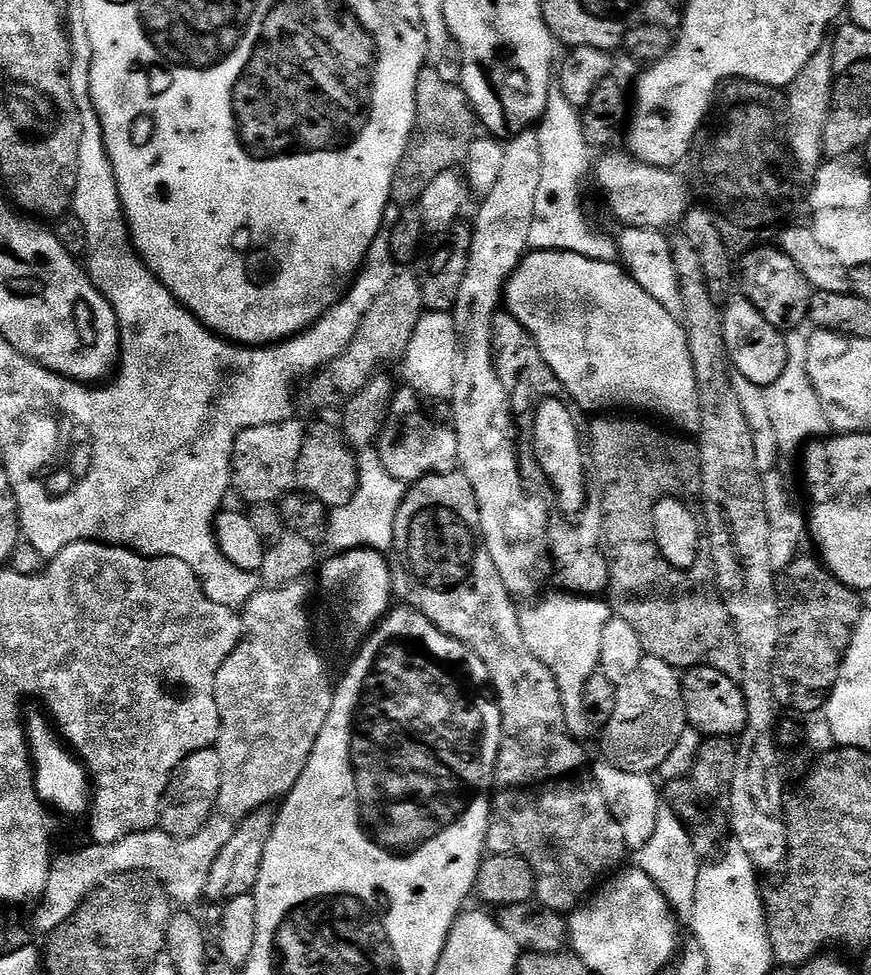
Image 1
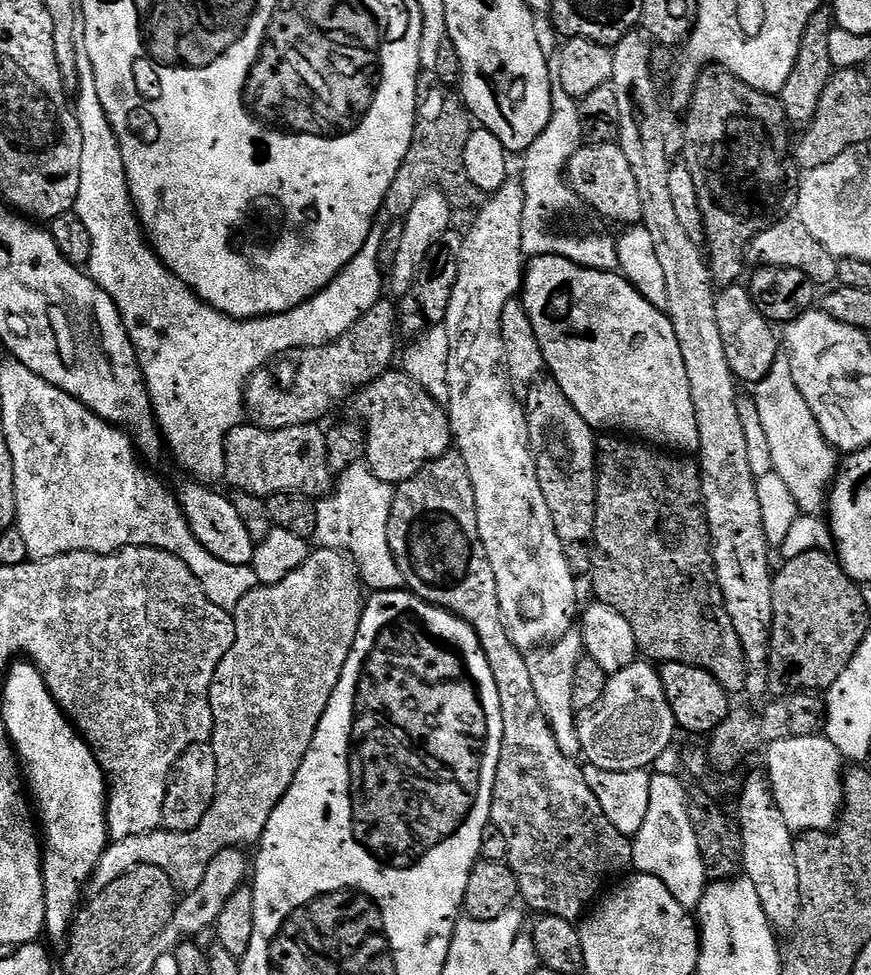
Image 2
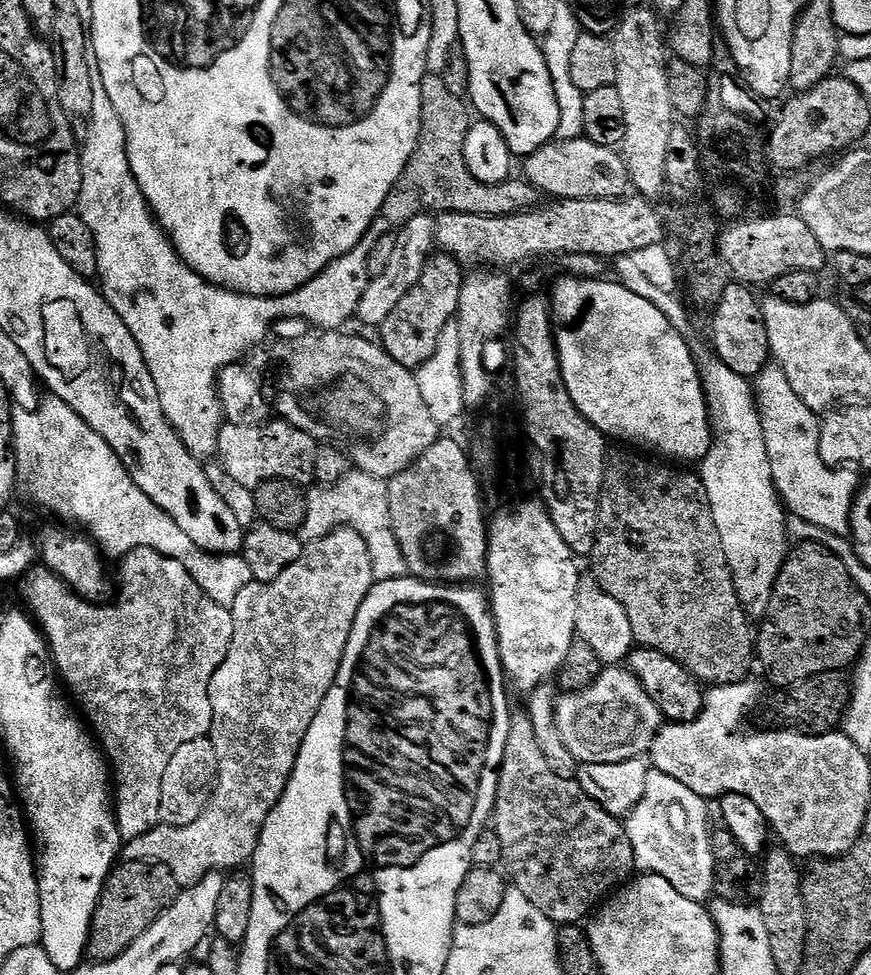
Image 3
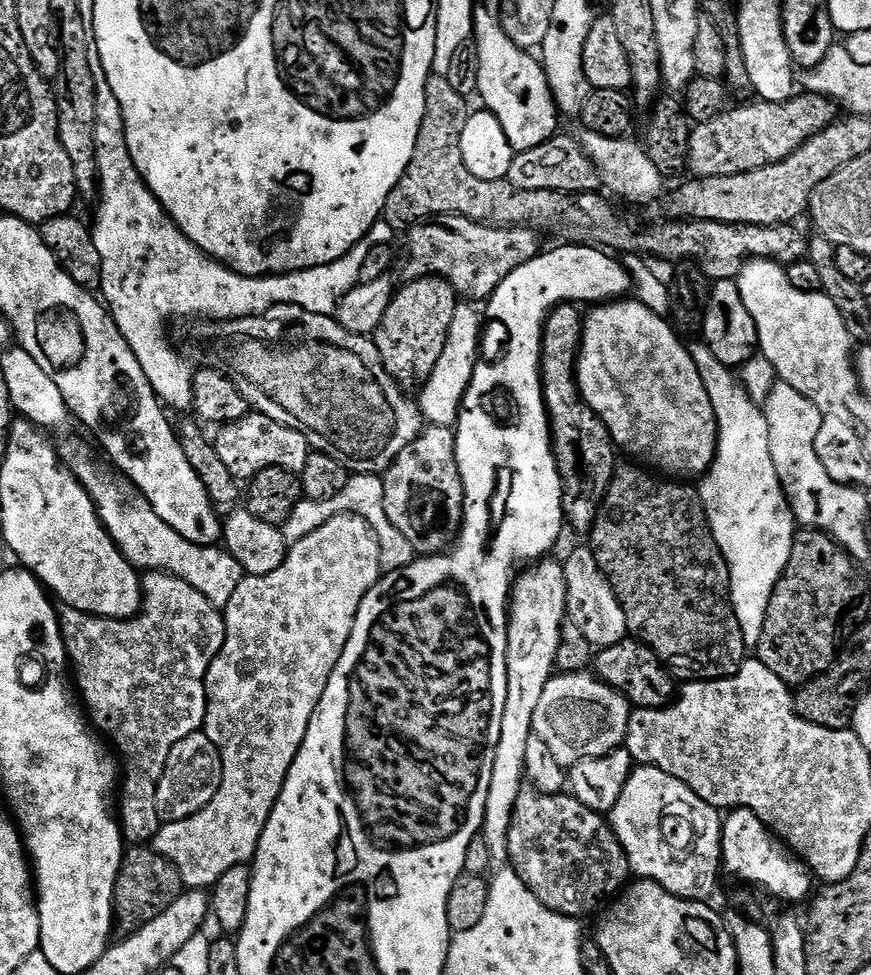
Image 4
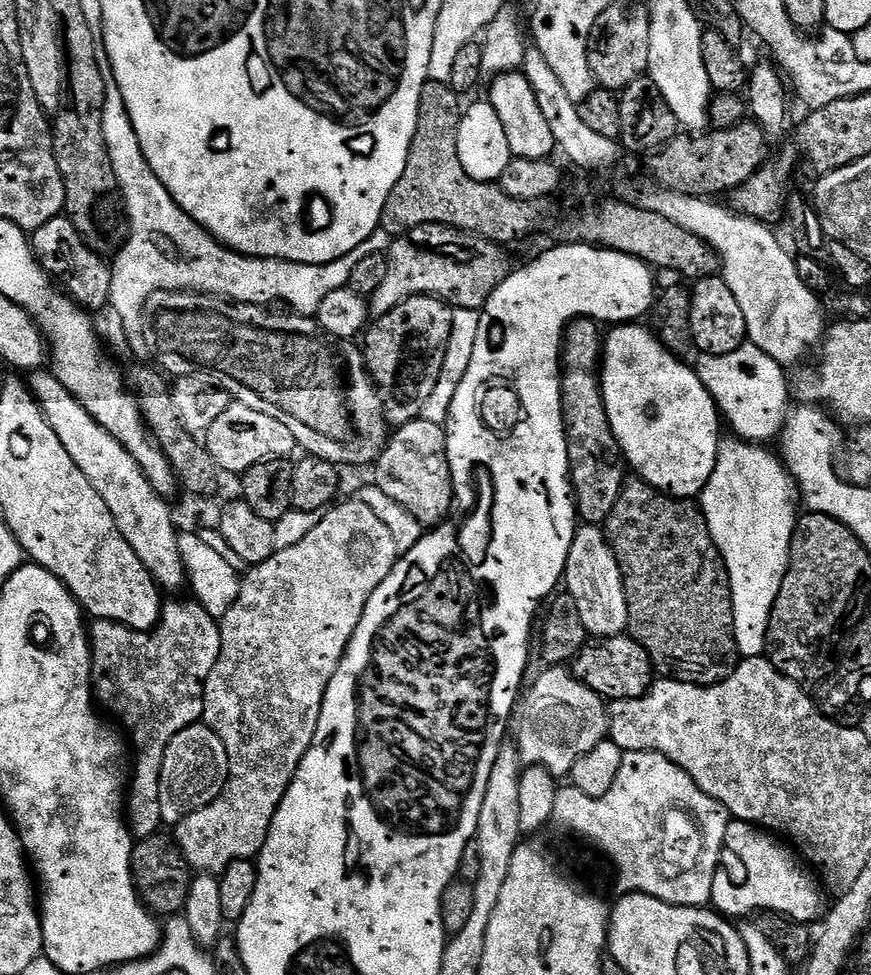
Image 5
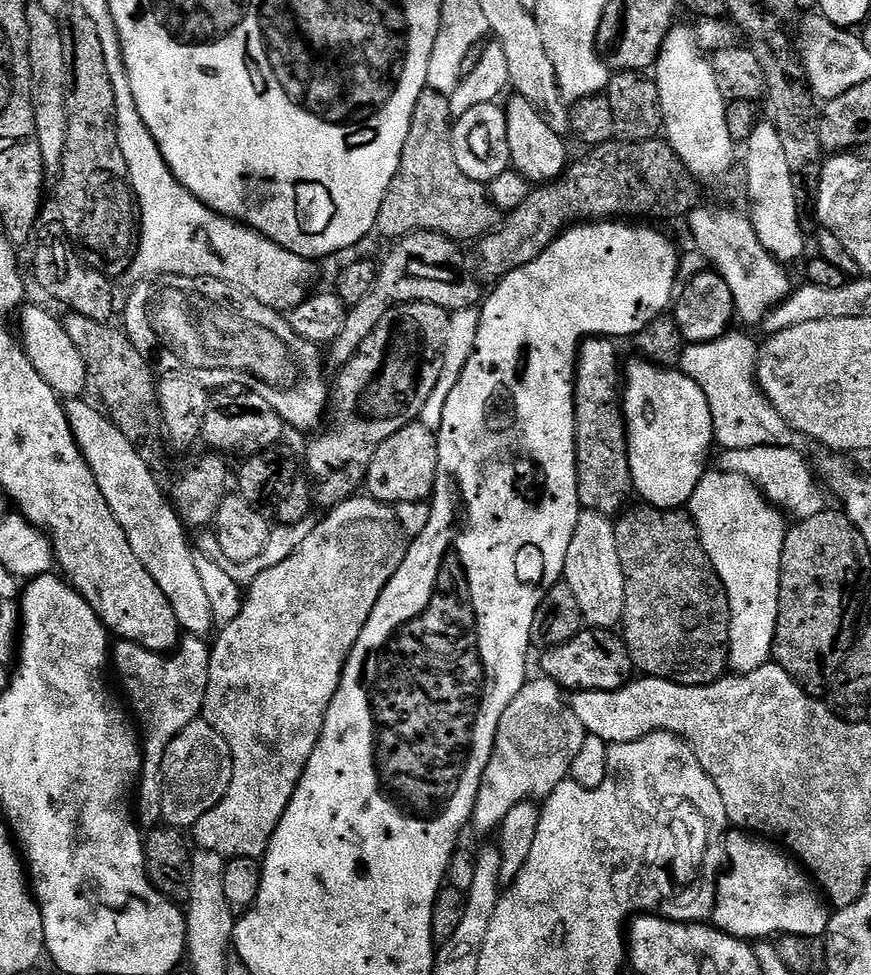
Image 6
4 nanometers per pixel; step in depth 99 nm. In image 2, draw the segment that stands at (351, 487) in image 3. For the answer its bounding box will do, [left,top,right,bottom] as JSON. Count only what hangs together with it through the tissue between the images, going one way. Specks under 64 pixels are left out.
[310,462,404,593]

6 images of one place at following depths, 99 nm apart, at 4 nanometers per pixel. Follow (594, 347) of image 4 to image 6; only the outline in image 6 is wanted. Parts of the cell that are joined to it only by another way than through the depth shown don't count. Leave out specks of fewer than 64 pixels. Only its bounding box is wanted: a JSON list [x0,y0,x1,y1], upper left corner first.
[622,359,715,511]

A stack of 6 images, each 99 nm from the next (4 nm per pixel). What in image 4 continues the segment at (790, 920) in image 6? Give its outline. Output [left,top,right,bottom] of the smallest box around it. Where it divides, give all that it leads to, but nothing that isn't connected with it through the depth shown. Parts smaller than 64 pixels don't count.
[720,808,814,902]

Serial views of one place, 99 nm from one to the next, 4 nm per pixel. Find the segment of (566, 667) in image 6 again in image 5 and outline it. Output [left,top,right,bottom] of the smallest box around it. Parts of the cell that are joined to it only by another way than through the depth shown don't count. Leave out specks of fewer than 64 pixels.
[570,634,654,702]

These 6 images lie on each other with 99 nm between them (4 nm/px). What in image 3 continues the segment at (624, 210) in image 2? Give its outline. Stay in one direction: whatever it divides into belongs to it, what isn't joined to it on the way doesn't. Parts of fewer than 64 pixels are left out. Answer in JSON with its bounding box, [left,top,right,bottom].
[523,138,629,200]

